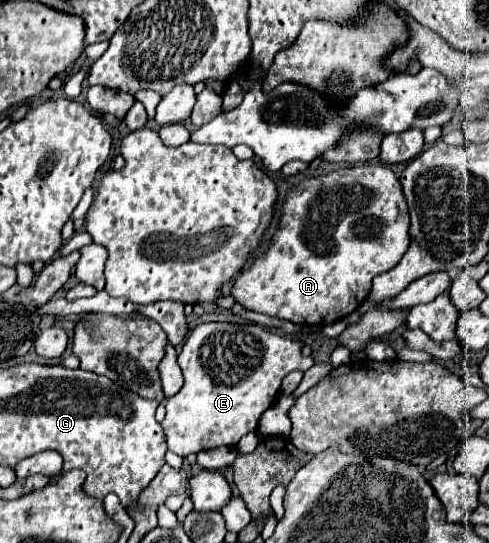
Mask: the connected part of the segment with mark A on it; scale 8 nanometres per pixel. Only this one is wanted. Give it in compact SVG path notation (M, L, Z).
M366 162L366 164L356 164L356 166L342 166L342 168L332 170L330 174L326 172L326 174L320 174L320 176L304 178L298 186L294 186L288 192L286 200L282 202L280 226L278 226L276 234L272 236L270 246L264 250L264 254L260 254L260 258L254 258L254 262L250 264L250 268L242 270L236 276L232 288L230 288L230 294L236 300L236 304L244 306L246 310L260 312L260 314L266 314L266 316L272 316L272 318L278 318L278 320L286 320L286 322L300 324L300 326L306 326L306 324L308 326L326 326L326 324L332 324L332 322L342 320L348 314L352 314L368 298L370 284L372 284L372 278L376 274L388 272L390 268L394 268L400 262L400 258L404 256L404 252L406 252L406 248L410 244L408 228L410 228L410 216L408 216L408 206L406 206L406 200L404 200L404 194L402 194L402 184L396 178L396 174L390 168L386 168L384 164Z

